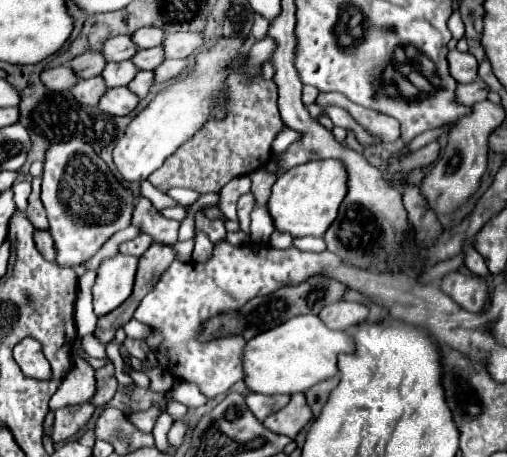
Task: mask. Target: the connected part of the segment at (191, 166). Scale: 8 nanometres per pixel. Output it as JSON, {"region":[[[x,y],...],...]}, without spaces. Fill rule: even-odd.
{"region":[[[231,73],[225,79],[225,87],[227,87],[227,95],[229,95],[229,99],[227,99],[229,105],[225,105],[227,107],[225,119],[209,119],[175,155],[169,155],[165,159],[165,163],[155,173],[149,175],[149,183],[153,187],[157,187],[163,193],[171,187],[187,187],[197,193],[219,193],[221,187],[225,183],[229,183],[231,179],[249,175],[269,161],[271,143],[275,141],[277,133],[283,131],[283,127],[285,127],[277,105],[277,86],[272,80],[265,80],[261,74],[249,77],[243,73]]]}

